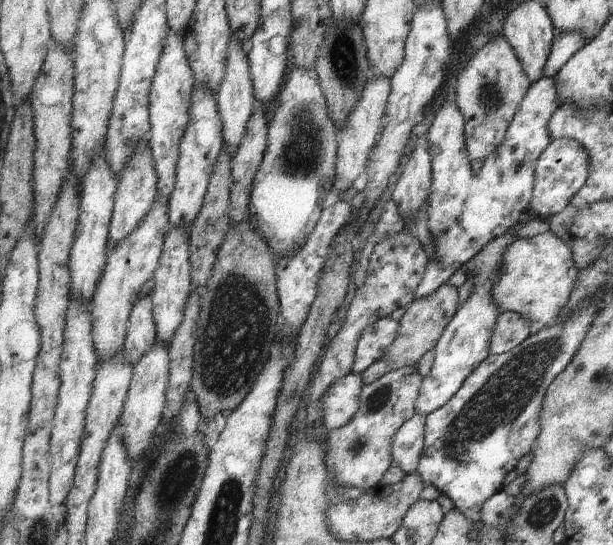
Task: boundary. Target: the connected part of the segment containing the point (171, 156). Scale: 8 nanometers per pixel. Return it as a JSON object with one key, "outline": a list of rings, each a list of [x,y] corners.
{"outline":[[[169,29],[168,40],[165,41],[164,53],[161,53],[160,65],[157,67],[157,76],[153,77],[152,93],[149,95],[150,122],[152,123],[151,149],[156,158],[157,176],[160,183],[157,185],[158,193],[171,198],[176,189],[177,163],[180,161],[181,139],[188,129],[189,107],[195,89],[194,72],[189,66],[188,55],[185,52],[185,39],[173,29]]]}

